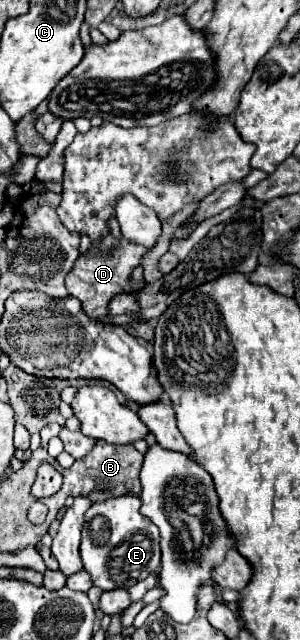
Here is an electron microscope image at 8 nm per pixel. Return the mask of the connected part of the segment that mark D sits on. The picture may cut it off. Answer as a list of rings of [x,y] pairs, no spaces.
[[[107,238],[99,246],[93,244],[87,254],[77,258],[73,270],[69,272],[69,276],[65,280],[65,286],[67,286],[69,294],[83,304],[83,312],[89,318],[95,320],[95,318],[107,316],[107,304],[115,294],[133,292],[133,290],[139,290],[139,288],[145,286],[145,284],[131,284],[129,282],[131,270],[135,266],[139,266],[139,260],[145,254],[147,254],[145,248],[141,248],[141,246],[137,246],[137,244],[129,242],[129,240],[117,240],[117,244],[113,248],[113,240]]]

